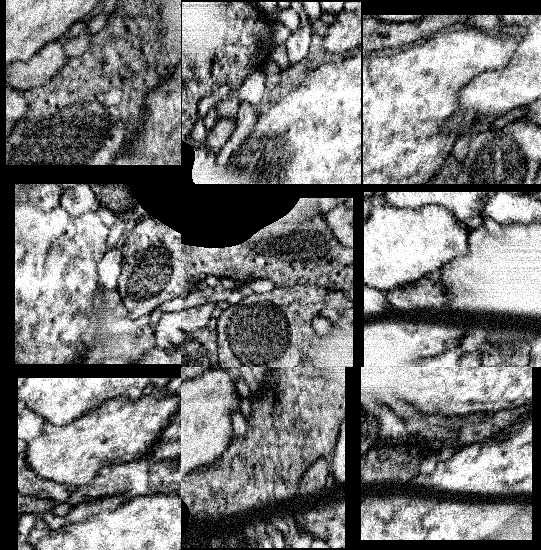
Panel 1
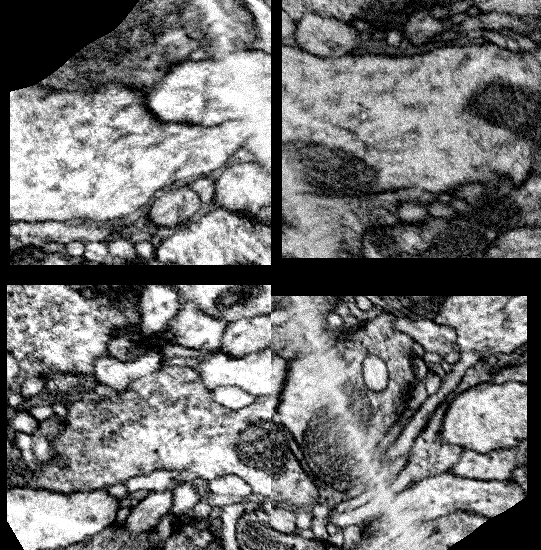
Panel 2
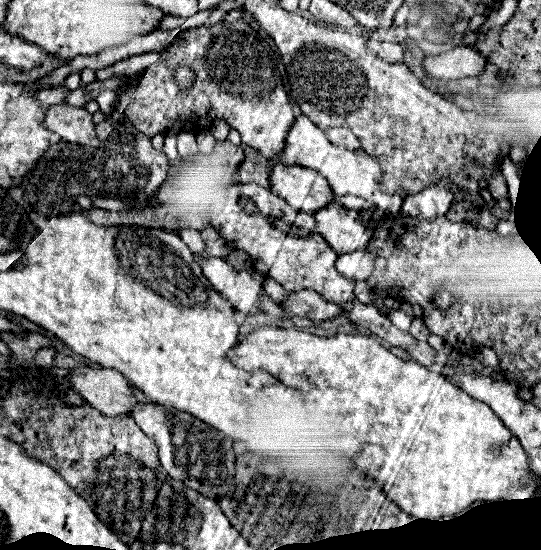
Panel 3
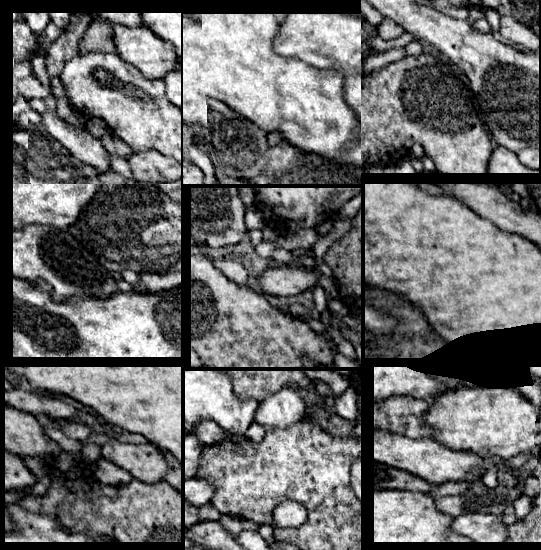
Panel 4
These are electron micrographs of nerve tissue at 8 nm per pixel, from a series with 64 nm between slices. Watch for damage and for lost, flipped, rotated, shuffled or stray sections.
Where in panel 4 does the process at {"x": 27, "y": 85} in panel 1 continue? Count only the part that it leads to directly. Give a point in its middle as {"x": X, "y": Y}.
{"x": 145, "y": 464}

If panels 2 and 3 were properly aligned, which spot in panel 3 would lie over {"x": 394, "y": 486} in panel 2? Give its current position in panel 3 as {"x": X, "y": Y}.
{"x": 180, "y": 16}

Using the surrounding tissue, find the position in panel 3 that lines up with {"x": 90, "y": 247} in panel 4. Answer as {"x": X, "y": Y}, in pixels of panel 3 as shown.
{"x": 29, "y": 208}

